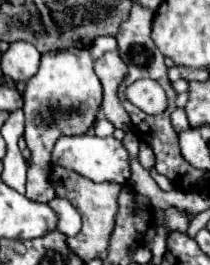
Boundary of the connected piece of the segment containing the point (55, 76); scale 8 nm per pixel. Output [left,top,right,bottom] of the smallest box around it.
[22,48,102,204]

